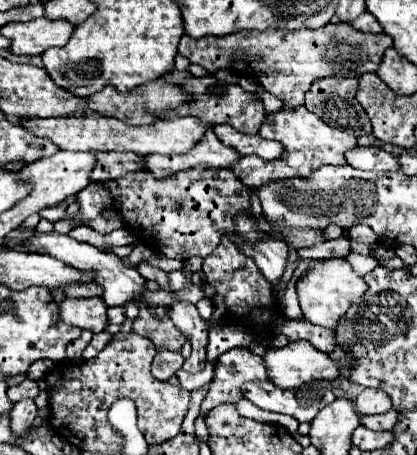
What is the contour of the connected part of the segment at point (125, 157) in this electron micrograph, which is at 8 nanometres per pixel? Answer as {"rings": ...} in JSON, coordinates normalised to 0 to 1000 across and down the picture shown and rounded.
{"rings":[[[245,336],[245,345],[235,345],[235,363],[225,367],[221,393],[264,398],[331,376],[345,376],[345,349],[326,336]]]}

